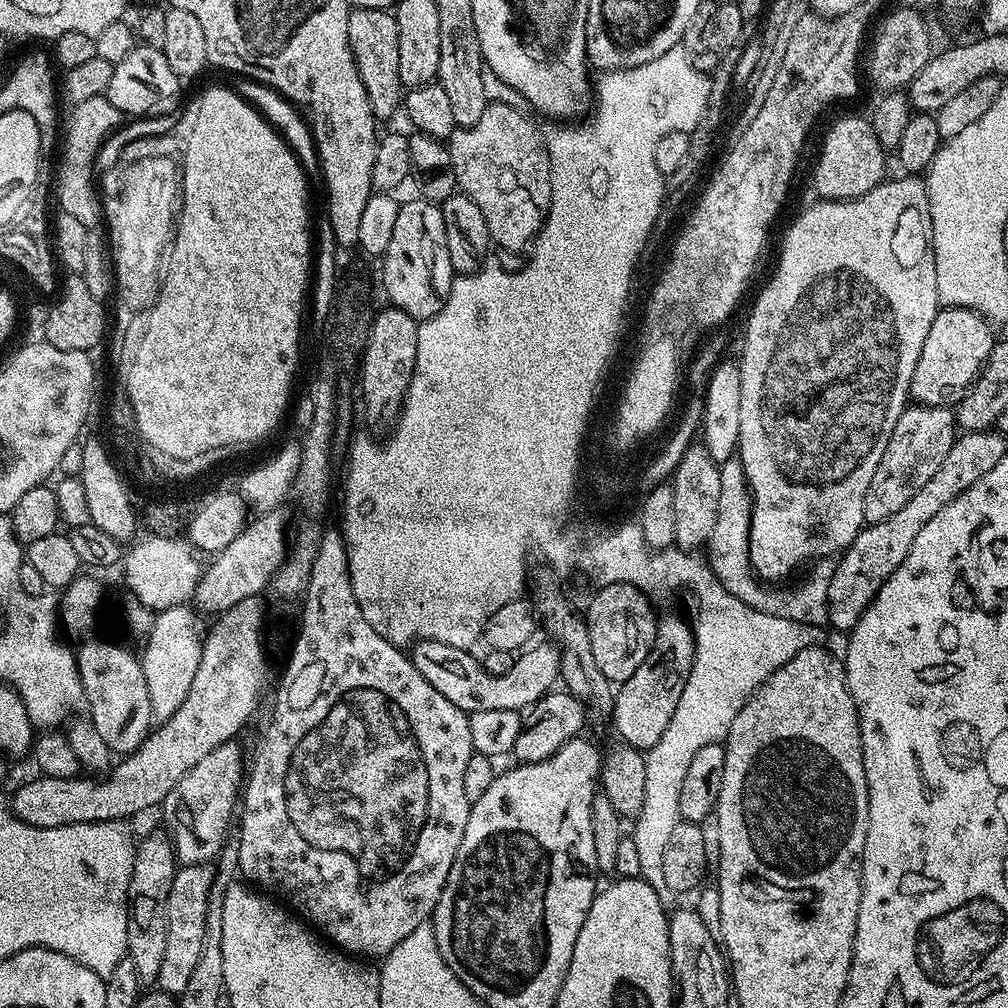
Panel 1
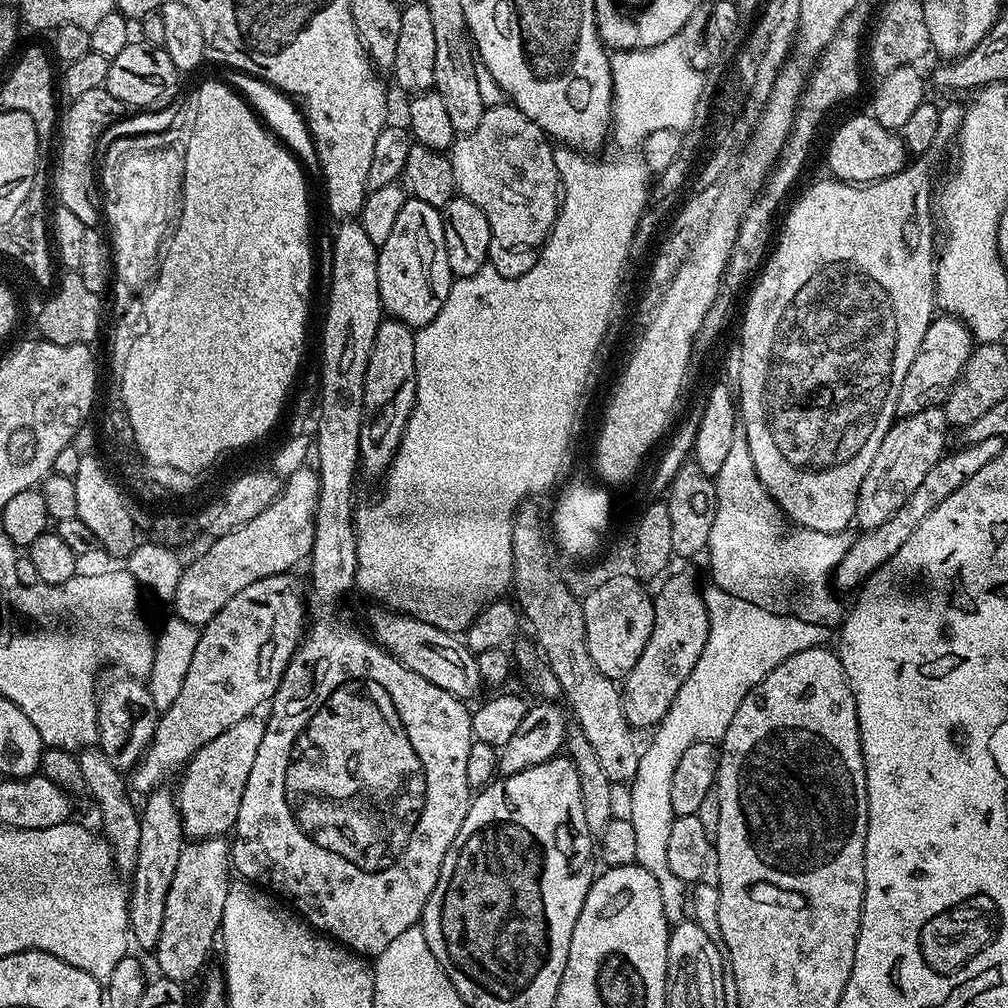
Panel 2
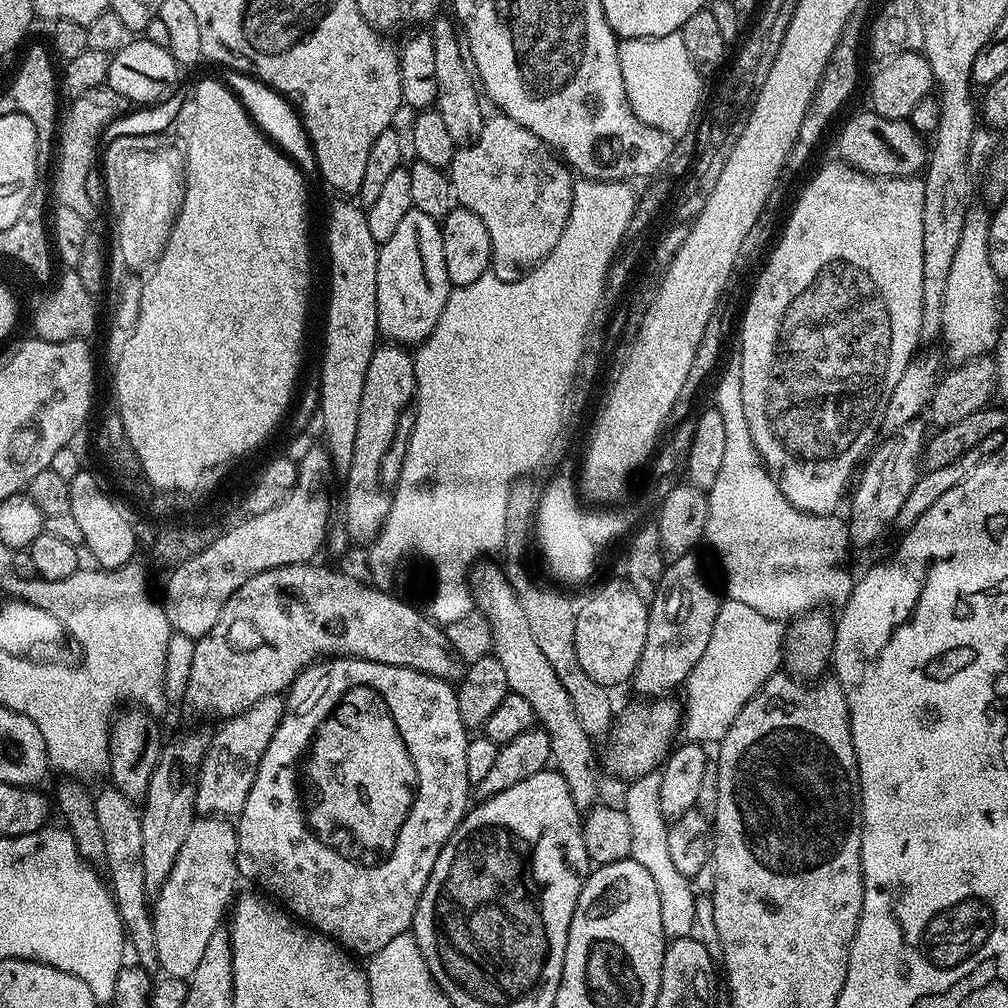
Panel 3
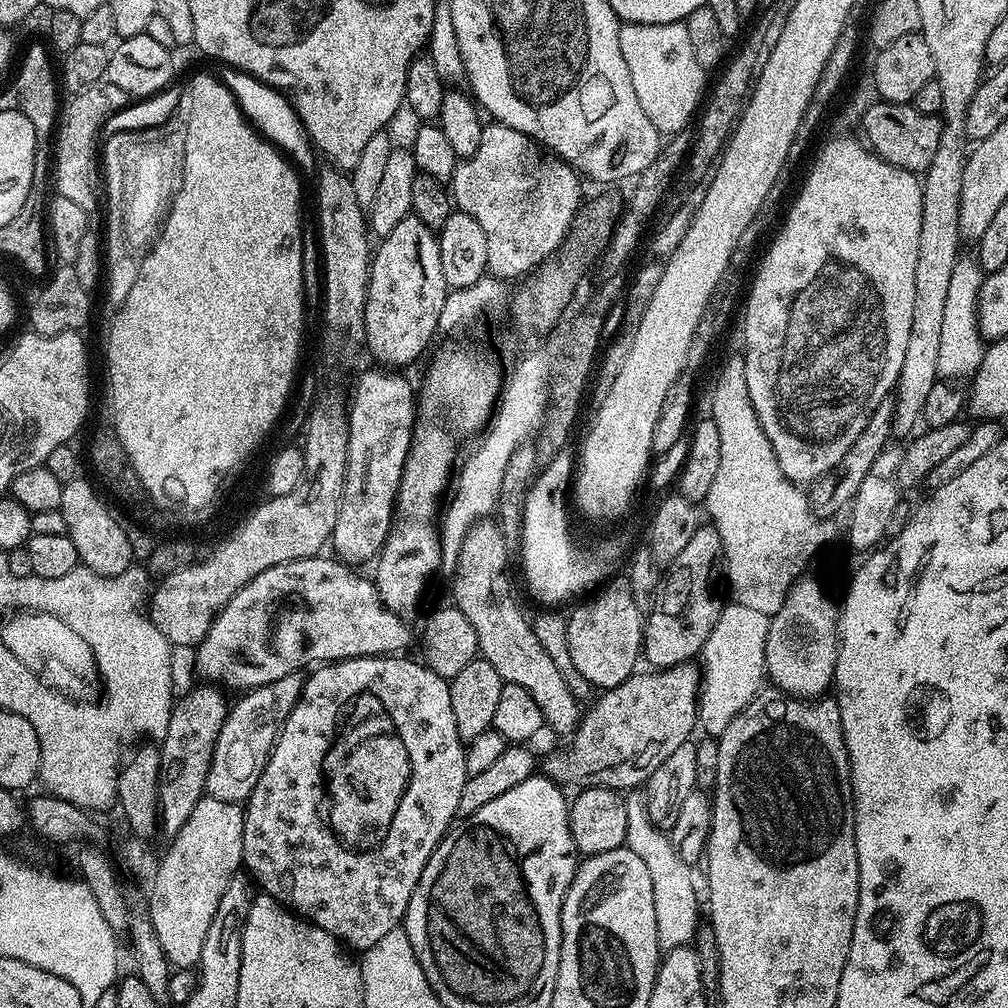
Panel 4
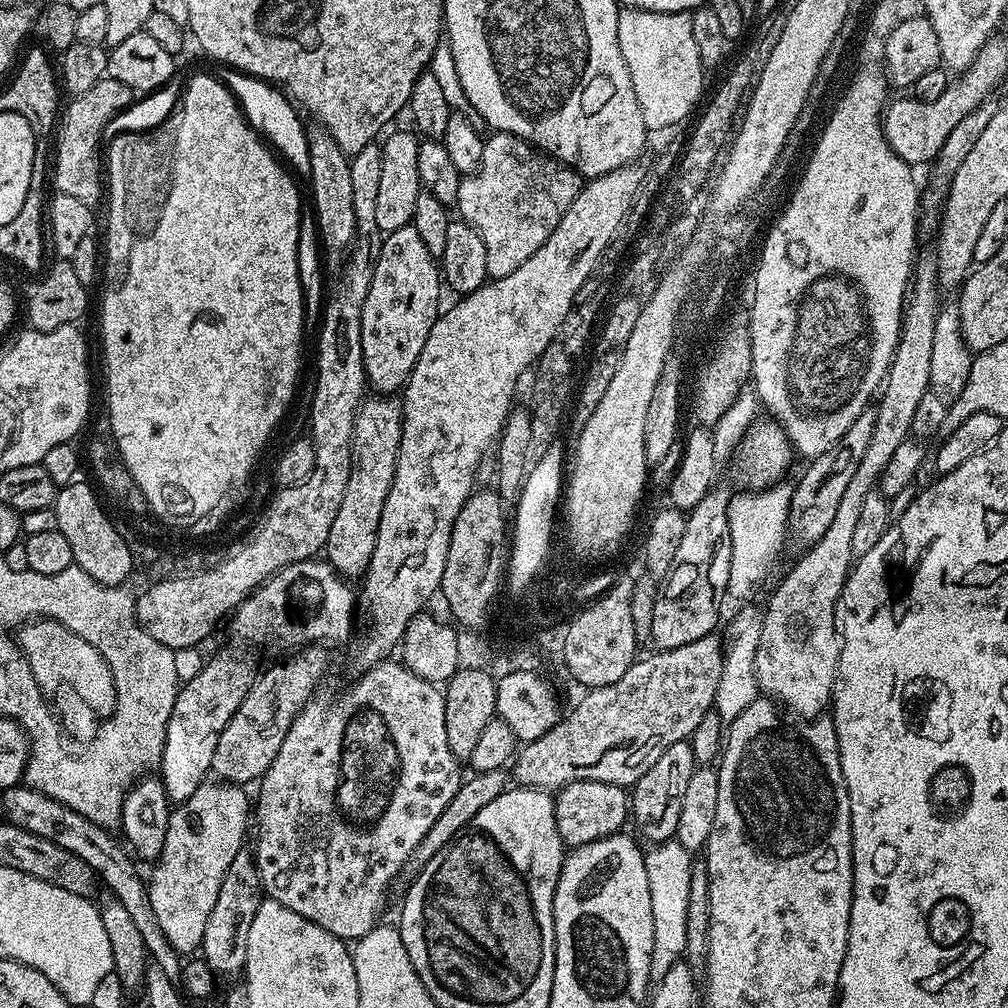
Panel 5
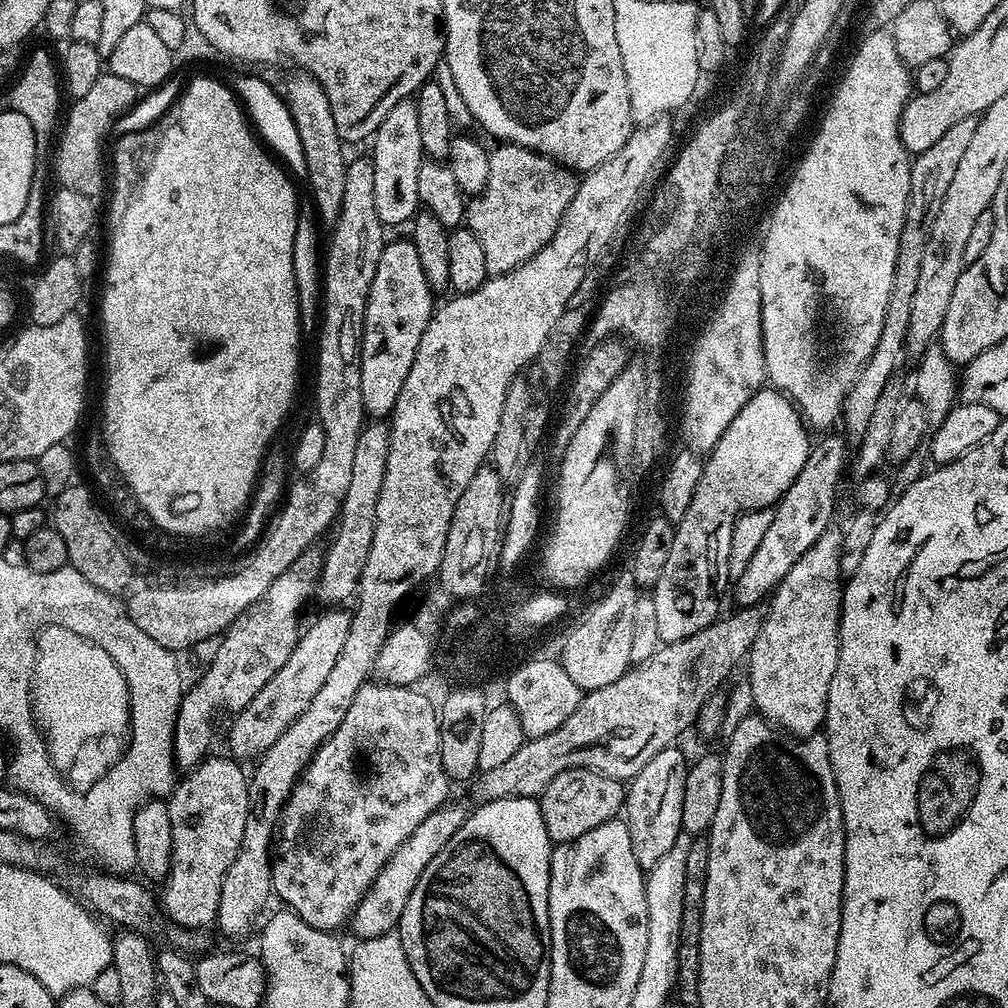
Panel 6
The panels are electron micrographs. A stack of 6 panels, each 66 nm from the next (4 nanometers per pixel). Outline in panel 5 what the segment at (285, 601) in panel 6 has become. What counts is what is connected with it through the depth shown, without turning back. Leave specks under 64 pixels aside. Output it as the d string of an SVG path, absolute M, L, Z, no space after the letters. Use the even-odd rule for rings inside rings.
M220 652L213 660L206 661L189 680L187 677L181 683L170 722L166 726L164 753L158 769L168 799L173 805L190 798L198 786L206 783L207 776L204 775L212 772L218 738L222 730L226 730L230 718L234 718L238 706L242 706L257 675L258 668L246 657L236 652Z

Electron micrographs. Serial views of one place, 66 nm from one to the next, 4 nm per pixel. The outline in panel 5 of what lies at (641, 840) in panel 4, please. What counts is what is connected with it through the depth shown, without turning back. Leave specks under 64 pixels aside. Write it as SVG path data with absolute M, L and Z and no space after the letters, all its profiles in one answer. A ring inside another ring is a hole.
M656 842L644 852L646 882L650 882L650 910L654 914L652 980L660 981L670 966L681 963L686 950L686 906L690 903L693 853L672 842Z

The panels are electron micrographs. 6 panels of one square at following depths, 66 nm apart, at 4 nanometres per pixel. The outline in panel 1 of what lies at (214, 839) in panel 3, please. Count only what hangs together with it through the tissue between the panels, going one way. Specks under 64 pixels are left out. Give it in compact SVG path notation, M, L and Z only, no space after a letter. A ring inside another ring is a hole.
M211 863L186 864L177 871L174 886L170 886L170 906L166 906L166 954L162 970L158 970L155 987L179 997L190 982L190 974L202 954L202 938L206 934L208 899L214 883L214 868Z

